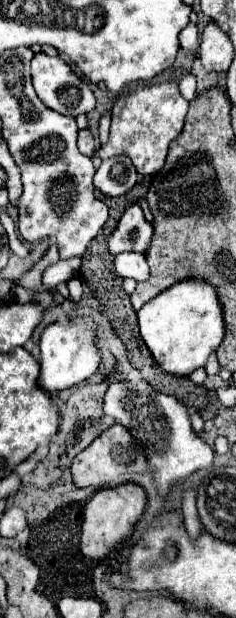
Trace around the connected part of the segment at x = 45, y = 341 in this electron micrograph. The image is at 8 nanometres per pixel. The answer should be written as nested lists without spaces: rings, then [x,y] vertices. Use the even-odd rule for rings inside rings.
[[[72,319],[66,325],[52,323],[44,329],[40,339],[40,377],[38,385],[46,393],[70,389],[86,381],[100,365],[100,351],[96,347],[96,325],[92,319]]]

